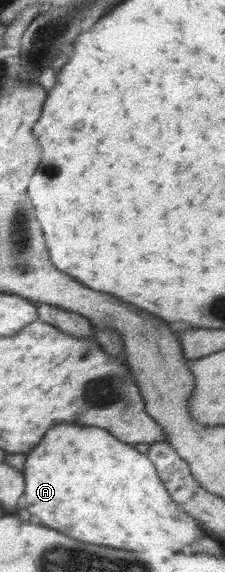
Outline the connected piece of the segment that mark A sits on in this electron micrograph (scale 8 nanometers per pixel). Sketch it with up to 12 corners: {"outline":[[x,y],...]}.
{"outline":[[60,423],[18,509],[112,548],[204,535],[135,445]]}

